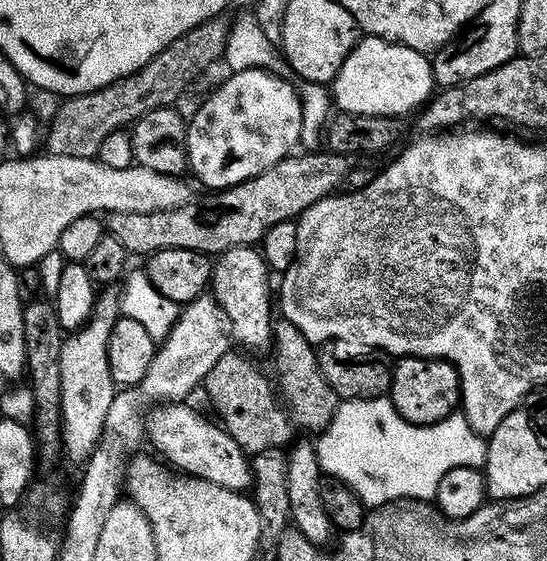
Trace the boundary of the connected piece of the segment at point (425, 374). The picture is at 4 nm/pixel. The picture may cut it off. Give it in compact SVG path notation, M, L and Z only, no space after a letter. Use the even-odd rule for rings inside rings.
M402 356L395 361L390 389L392 405L402 418L411 424L436 424L457 411L460 402L460 379L456 367L448 360L434 360L431 356Z

